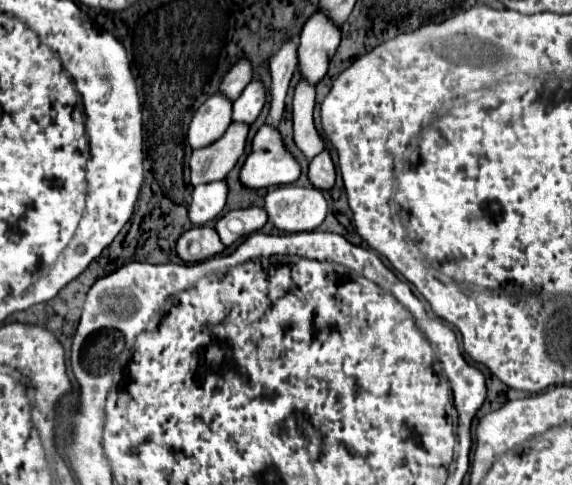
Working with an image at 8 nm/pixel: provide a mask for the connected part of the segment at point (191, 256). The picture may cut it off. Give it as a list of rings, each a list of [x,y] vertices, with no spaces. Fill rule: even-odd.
[[[192,227],[176,243],[176,253],[186,263],[198,263],[208,257],[220,255],[224,245],[212,227]]]

